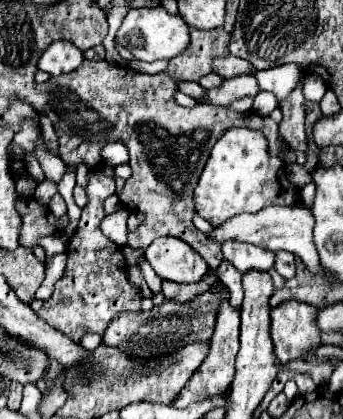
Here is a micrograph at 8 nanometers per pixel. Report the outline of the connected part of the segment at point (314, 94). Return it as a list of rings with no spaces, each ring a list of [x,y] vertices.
[[[306,73],[302,79],[302,91],[304,97],[310,101],[320,101],[322,95],[326,93],[326,83],[322,81],[322,77],[318,73]]]

